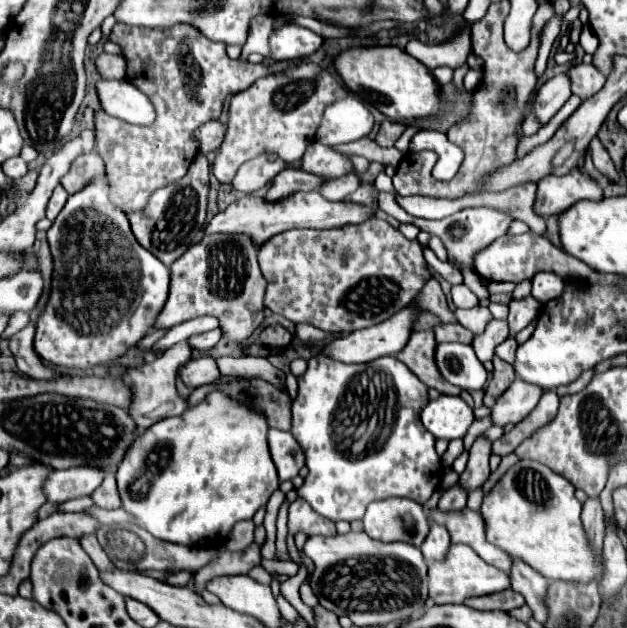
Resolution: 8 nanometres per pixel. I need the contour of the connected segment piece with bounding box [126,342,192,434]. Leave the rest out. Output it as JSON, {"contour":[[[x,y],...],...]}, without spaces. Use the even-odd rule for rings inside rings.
{"contour":[[[178,342],[172,348],[168,348],[162,356],[154,358],[152,362],[144,362],[142,366],[134,366],[126,372],[126,380],[130,380],[132,386],[136,386],[136,398],[132,400],[132,406],[128,408],[128,412],[140,426],[138,434],[142,434],[146,428],[150,428],[156,422],[170,418],[170,416],[180,416],[186,410],[186,400],[178,398],[178,394],[176,394],[176,370],[184,362],[188,362],[190,356],[192,356],[192,352],[190,352],[188,344]]]}

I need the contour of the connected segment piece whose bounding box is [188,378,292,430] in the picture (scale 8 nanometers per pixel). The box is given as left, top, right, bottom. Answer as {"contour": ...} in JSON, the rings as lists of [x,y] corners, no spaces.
{"contour":[[[236,378],[230,382],[208,384],[208,386],[200,386],[198,390],[192,390],[192,394],[188,398],[188,408],[200,404],[212,390],[220,390],[228,398],[240,402],[242,406],[248,406],[250,410],[264,414],[270,428],[290,430],[290,404],[292,402],[290,402],[286,390],[280,392],[264,380]]]}

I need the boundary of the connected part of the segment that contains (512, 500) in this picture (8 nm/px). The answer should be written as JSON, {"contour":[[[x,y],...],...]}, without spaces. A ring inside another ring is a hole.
{"contour":[[[534,460],[514,464],[494,490],[484,496],[480,514],[486,522],[486,538],[514,558],[522,558],[548,580],[602,582],[604,554],[590,546],[580,520],[582,504],[574,496],[574,486],[548,466]]]}

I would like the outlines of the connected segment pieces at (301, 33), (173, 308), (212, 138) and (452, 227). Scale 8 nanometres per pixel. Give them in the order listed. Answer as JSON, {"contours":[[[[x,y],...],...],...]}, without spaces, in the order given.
{"contours":[[[[294,22],[278,26],[270,34],[270,56],[268,60],[280,62],[298,56],[310,56],[322,46],[322,38],[308,28],[302,28]]],[[[214,234],[214,236],[204,236],[198,244],[192,244],[172,266],[170,266],[170,292],[168,300],[162,306],[154,330],[170,330],[178,322],[186,322],[192,318],[200,316],[214,316],[220,322],[222,336],[230,342],[242,344],[246,342],[254,330],[264,322],[264,292],[266,292],[266,280],[258,268],[256,260],[256,246],[242,234],[234,236],[224,236],[224,234]]],[[[210,120],[204,126],[196,128],[194,134],[192,134],[192,138],[198,144],[198,152],[206,154],[206,156],[212,154],[220,146],[220,140],[224,138],[224,132],[226,132],[226,128],[218,120]]],[[[380,192],[378,206],[380,206],[380,210],[384,210],[386,214],[394,216],[398,222],[412,223],[420,228],[420,230],[426,230],[426,232],[430,232],[432,236],[438,236],[438,238],[444,242],[446,250],[448,250],[448,258],[450,258],[450,260],[454,258],[454,260],[462,262],[464,266],[472,266],[472,256],[474,256],[478,250],[486,248],[490,242],[494,242],[498,236],[504,236],[504,234],[508,232],[508,228],[510,228],[510,222],[514,220],[508,212],[502,212],[502,210],[496,210],[496,208],[490,208],[490,206],[466,208],[466,210],[460,210],[460,212],[456,212],[456,214],[452,214],[452,216],[446,216],[446,218],[442,218],[441,220],[417,218],[406,214],[406,212],[396,204],[394,196],[392,196],[392,194],[386,194],[386,192]]]]}

